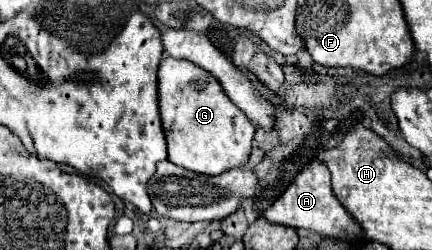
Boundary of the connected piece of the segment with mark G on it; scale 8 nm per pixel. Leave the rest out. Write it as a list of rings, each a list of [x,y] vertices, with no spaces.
[[[165,57],[159,65],[159,107],[161,107],[161,119],[163,119],[171,163],[181,165],[195,173],[203,173],[203,175],[219,175],[227,169],[247,165],[253,135],[255,135],[255,125],[223,93],[223,89],[219,89],[219,83],[215,81],[215,77],[211,77],[211,73],[207,73],[205,69],[199,69],[197,65],[191,65],[189,61]]]

